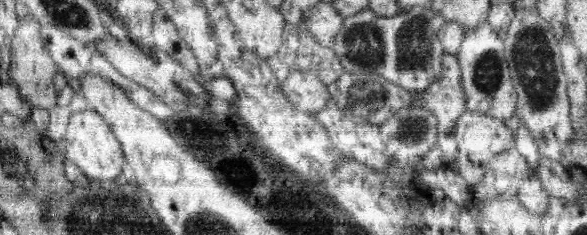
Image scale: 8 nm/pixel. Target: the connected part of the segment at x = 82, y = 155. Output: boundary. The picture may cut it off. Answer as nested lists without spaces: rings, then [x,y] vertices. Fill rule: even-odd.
[[[95,110],[72,112],[66,128],[65,159],[71,160],[87,179],[91,181],[115,181],[121,175],[121,165],[125,158],[122,145],[111,131],[107,120]]]

